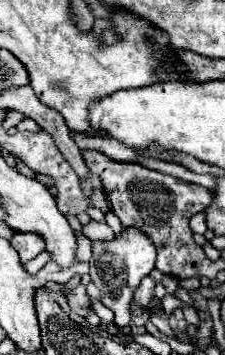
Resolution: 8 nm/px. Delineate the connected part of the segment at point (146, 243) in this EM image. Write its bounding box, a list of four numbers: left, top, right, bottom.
[89,230,155,326]

